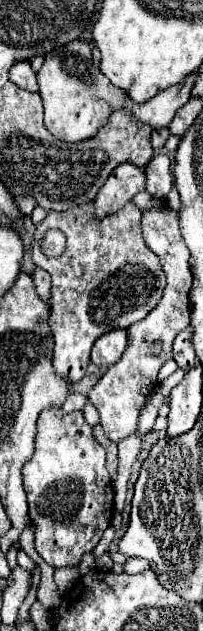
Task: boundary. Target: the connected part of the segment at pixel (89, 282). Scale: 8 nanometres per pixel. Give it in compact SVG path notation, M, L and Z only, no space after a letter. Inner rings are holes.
M88 202L86 206L76 206L64 212L48 212L42 224L36 226L32 242L32 262L44 268L52 278L50 328L54 334L54 370L58 374L64 374L64 378L68 378L70 382L78 382L84 376L90 362L90 348L102 334L118 328L130 328L138 320L146 318L146 314L162 298L166 276L158 262L158 256L144 244L144 238L140 234L140 216L142 210L134 202L128 202L122 210L104 218L96 218L94 202ZM50 228L58 228L66 234L68 244L60 258L46 258L40 248L40 240Z

